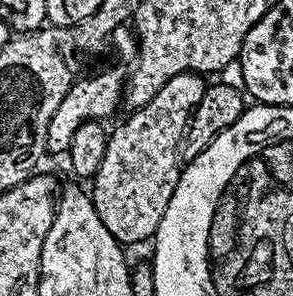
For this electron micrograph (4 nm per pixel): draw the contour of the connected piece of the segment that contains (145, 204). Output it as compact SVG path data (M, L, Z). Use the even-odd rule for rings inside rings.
M184 72L175 74L142 108L130 111L129 117L109 133L107 154L103 154L103 166L99 166L96 176L92 177L91 195L93 205L107 230L117 239L118 244L130 246L140 240L148 241L156 236L157 227L167 210L167 202L171 202L171 194L175 194L175 186L183 171L181 145L185 132L189 129L189 119L193 117L195 106L199 106L199 98L203 98L207 80L202 73Z

